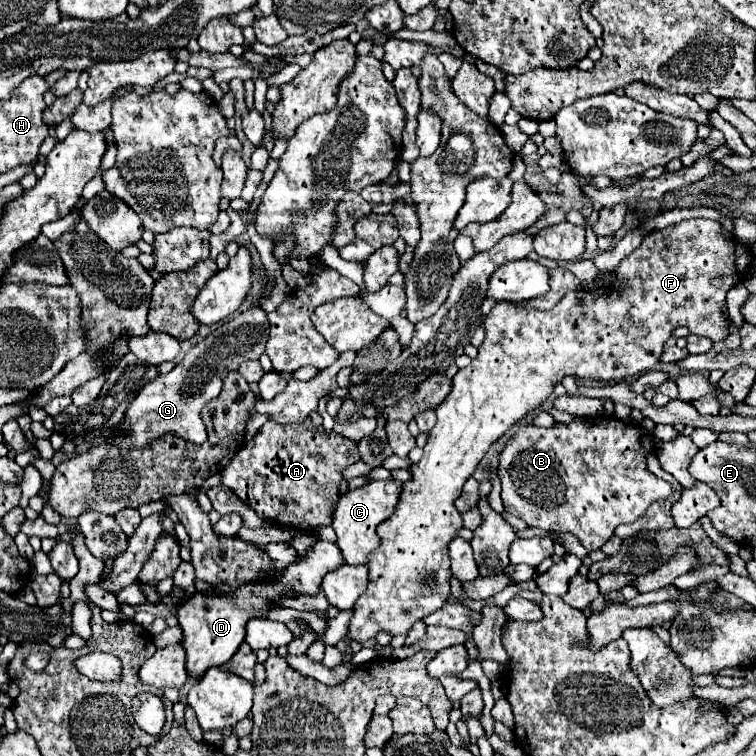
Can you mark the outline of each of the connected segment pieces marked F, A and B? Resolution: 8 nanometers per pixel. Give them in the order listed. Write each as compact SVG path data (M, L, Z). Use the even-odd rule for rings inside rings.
M684 220L664 230L648 232L642 240L642 246L620 262L620 266L614 270L614 282L624 284L622 294L604 292L598 296L594 290L580 288L572 294L566 294L564 300L542 314L514 306L514 302L496 302L484 320L486 340L478 348L478 356L466 368L458 370L454 376L452 394L436 408L438 422L424 444L420 462L410 466L412 480L404 482L400 506L392 518L378 526L382 542L368 556L368 588L354 604L348 638L366 642L372 640L380 630L394 636L408 634L414 622L446 604L452 578L448 542L456 538L458 530L462 528L462 514L456 510L454 500L460 496L464 482L474 474L488 448L524 416L536 412L564 376L598 382L620 382L640 376L660 362L664 344L678 326L684 326L690 330L690 334L704 336L712 342L724 340L730 334L730 322L724 320L722 314L726 310L726 292L732 286L744 282L752 268L752 250L738 240L724 238L716 220Z
M310 420L300 426L288 426L280 422L266 422L258 434L246 442L246 446L232 458L232 462L220 470L222 486L232 490L244 504L248 504L260 518L272 520L276 524L290 524L290 528L298 532L314 532L332 522L334 504L340 498L338 484L342 480L342 472L346 466L360 460L356 442L332 432L326 434L324 428L312 426Z
M612 416L576 418L570 424L558 424L554 428L520 426L500 454L498 476L502 480L504 510L522 518L532 528L542 528L546 532L570 532L588 552L598 550L614 536L616 526L638 520L652 502L664 500L672 494L672 486L656 478L646 468L646 456L652 450L654 442L650 432Z

